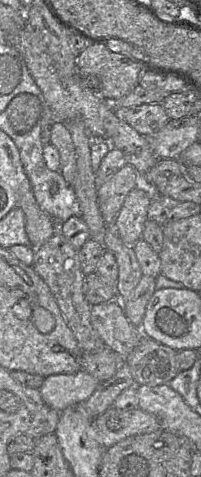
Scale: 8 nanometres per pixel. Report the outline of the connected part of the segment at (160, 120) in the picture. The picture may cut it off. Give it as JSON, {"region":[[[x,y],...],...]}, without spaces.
{"region":[[[161,103],[116,108],[115,112],[121,120],[144,136],[154,135],[170,120]]]}

